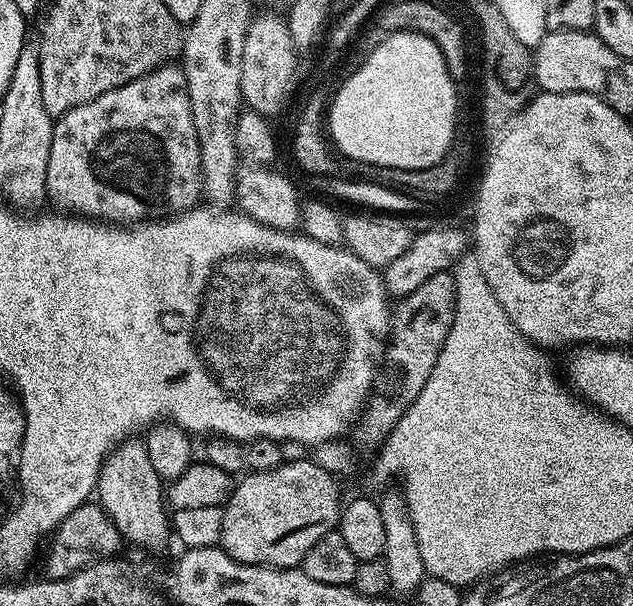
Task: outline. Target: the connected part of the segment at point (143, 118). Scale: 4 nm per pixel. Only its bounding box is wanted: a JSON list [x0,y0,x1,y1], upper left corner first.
[46,65,202,224]

